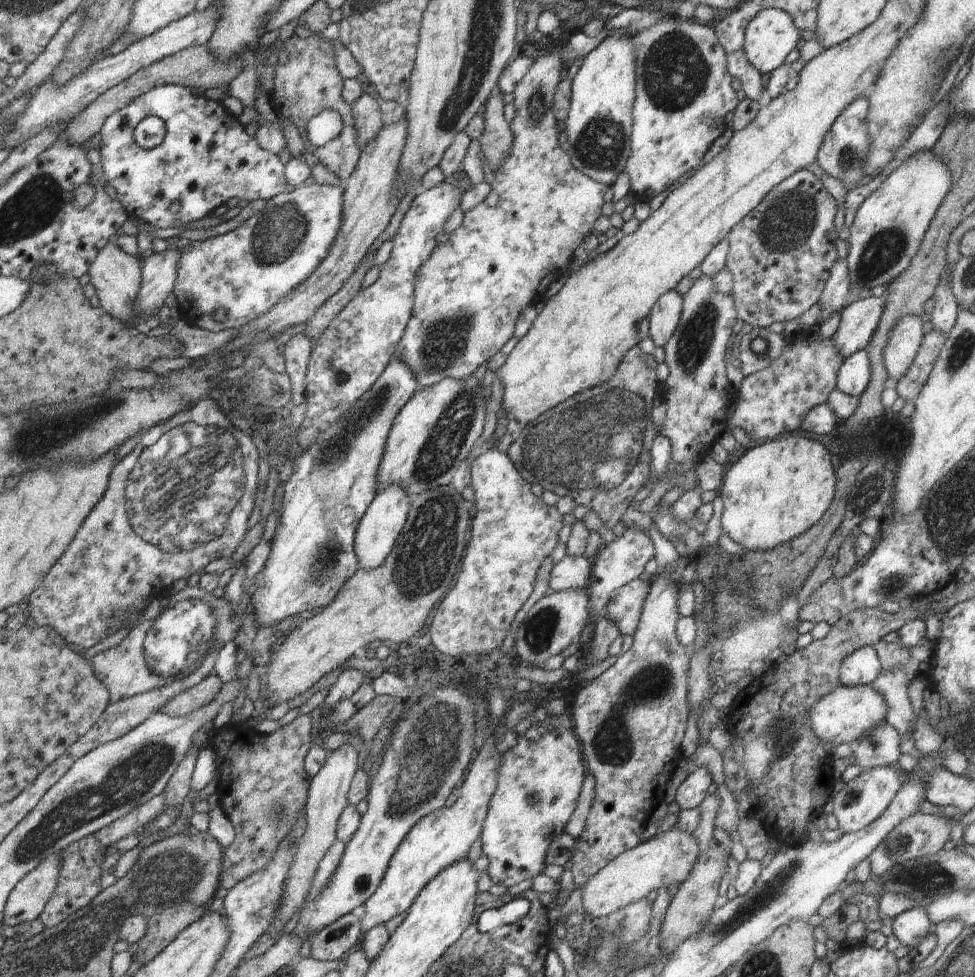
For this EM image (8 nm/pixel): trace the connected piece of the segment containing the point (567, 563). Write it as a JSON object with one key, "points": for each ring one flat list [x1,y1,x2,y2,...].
{"points":[[568,554,552,567,549,585,556,593,570,589,586,589,590,586,592,561]]}

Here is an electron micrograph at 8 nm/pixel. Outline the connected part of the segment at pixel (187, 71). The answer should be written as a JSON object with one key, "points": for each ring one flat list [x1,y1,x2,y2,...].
{"points":[[204,45,185,48,180,52,157,60,146,68,140,69,130,78,120,81,120,84,104,91,96,100,93,100,72,118,60,136,71,145,88,147,90,140,101,131,105,120,111,114,124,108,137,96,142,96,145,92,160,85,182,85,188,88,198,87,204,90,210,87,228,86,238,76,240,70,239,62,238,59,220,61,211,52,208,52,208,48]]}

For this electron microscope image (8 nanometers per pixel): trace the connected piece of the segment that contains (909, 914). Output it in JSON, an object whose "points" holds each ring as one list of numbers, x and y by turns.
{"points":[[910,909,899,914,893,921,893,934,900,946,917,947,927,937,932,922,922,909]]}

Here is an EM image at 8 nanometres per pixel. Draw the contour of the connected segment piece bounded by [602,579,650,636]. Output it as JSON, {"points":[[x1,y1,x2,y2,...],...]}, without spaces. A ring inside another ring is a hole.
{"points":[[642,579,631,580,628,584,612,592,605,604,604,618,616,625,622,635,631,634,637,629,644,599,649,593,650,582]]}

